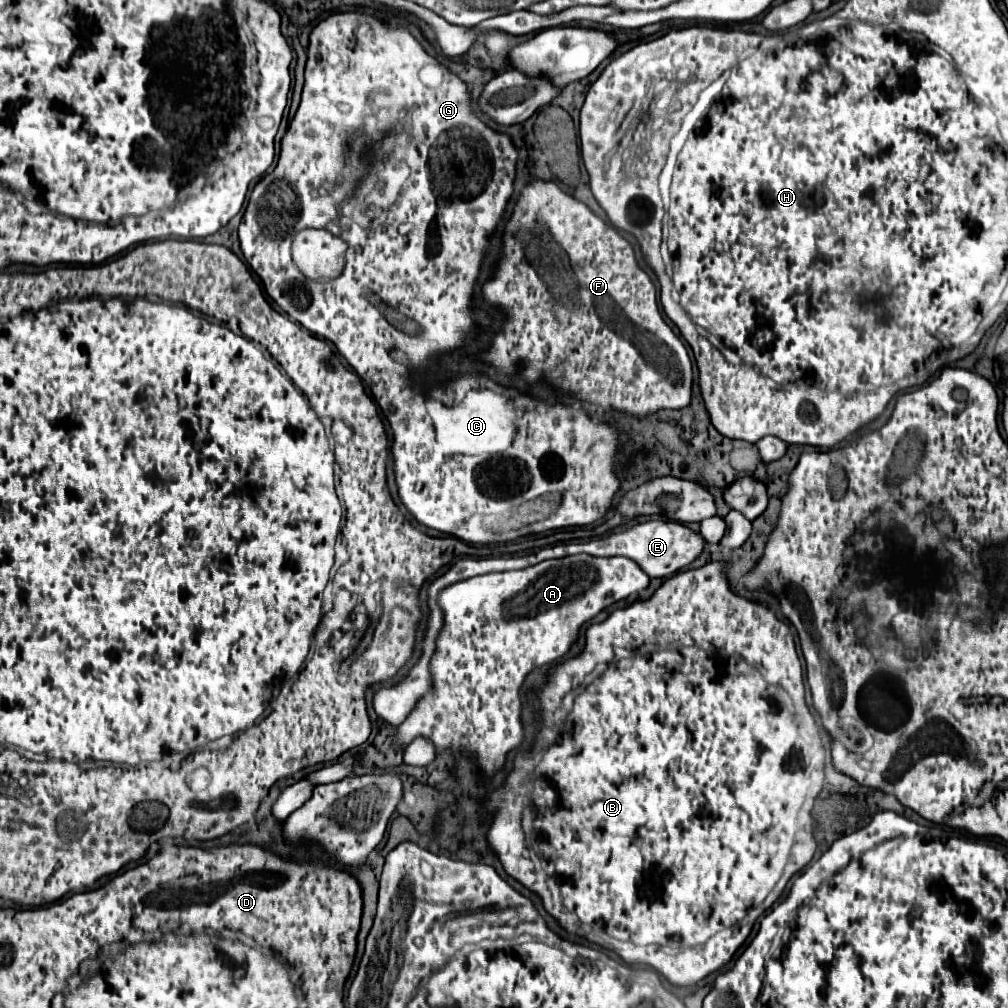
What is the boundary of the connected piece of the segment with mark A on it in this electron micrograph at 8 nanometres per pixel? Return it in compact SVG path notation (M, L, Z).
M569 555L563 559L541 561L519 571L477 575L441 589L437 601L443 609L443 627L435 639L435 653L429 661L431 691L423 695L411 715L397 725L391 747L403 751L415 737L425 737L435 743L437 751L455 749L467 753L483 775L491 779L505 767L507 753L523 743L519 691L525 677L537 665L549 665L565 657L571 645L579 639L583 623L591 621L615 601L647 589L647 585L649 577L631 559Z

